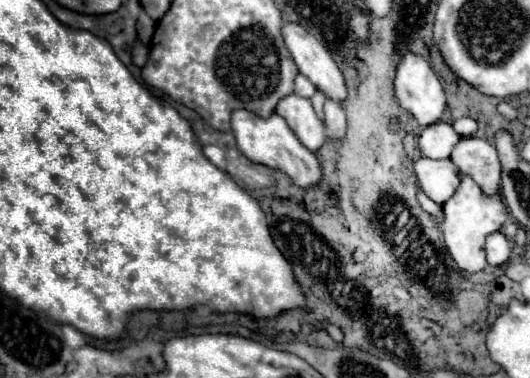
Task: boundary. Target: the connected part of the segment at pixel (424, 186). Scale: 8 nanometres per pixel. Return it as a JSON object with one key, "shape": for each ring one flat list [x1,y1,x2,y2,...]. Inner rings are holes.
{"shape":[[420,157,414,161,414,173,420,189,436,203,444,205,460,185,460,169,452,163,452,159,428,159]]}

